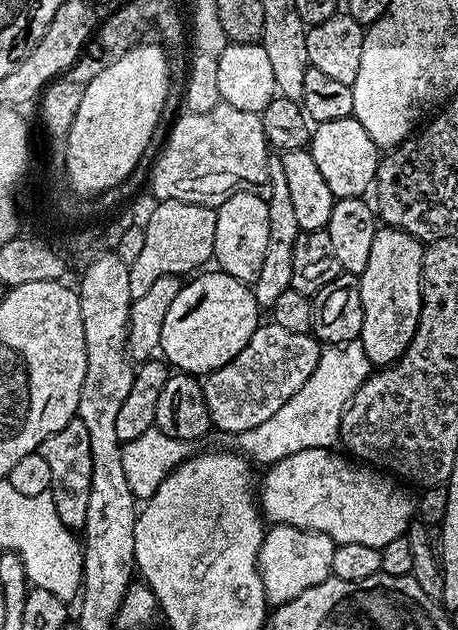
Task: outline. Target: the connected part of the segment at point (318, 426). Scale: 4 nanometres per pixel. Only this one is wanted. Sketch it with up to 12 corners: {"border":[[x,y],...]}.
{"border":[[360,339],[325,345],[314,374],[261,425],[199,440],[155,426],[121,447],[146,502],[199,451],[262,466],[339,441],[372,373]]}

